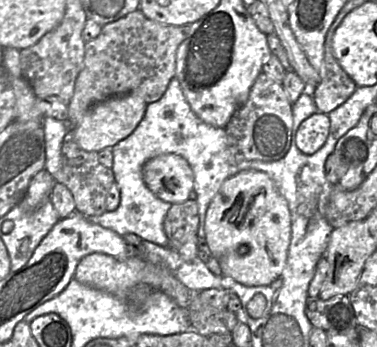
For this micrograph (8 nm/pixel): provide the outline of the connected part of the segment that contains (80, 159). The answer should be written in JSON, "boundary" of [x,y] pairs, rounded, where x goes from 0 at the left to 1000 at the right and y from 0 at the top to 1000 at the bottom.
{"boundary":[[[191,378],[178,380],[164,409],[162,476],[164,487],[156,490],[143,519],[175,536],[191,556],[202,594],[199,611],[228,625],[284,611],[284,553],[305,527],[300,493],[263,467],[257,438],[215,429],[199,409]]]}

